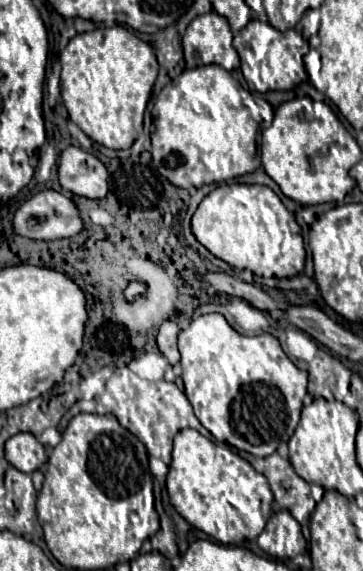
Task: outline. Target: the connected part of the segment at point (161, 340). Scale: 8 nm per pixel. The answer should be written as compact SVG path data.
M164 321L158 329L158 335L156 335L156 341L158 341L158 347L160 347L160 353L172 363L176 365L180 361L180 353L178 353L178 347L176 347L176 335L178 335L178 325L172 323L172 321Z

